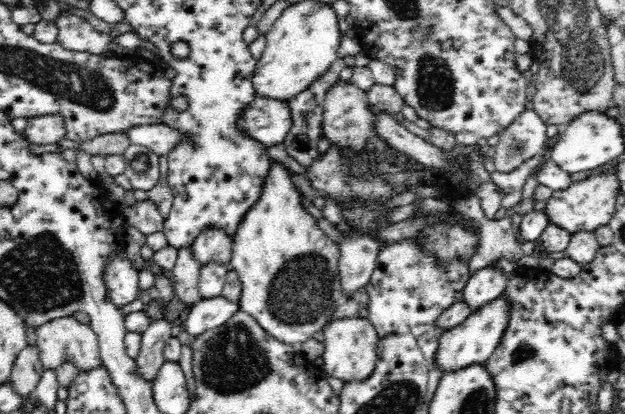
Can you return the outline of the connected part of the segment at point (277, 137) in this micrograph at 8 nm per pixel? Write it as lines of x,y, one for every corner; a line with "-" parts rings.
257,91
253,94
253,102
238,112
236,120
236,129
241,134
265,147
282,143
290,126
289,107

